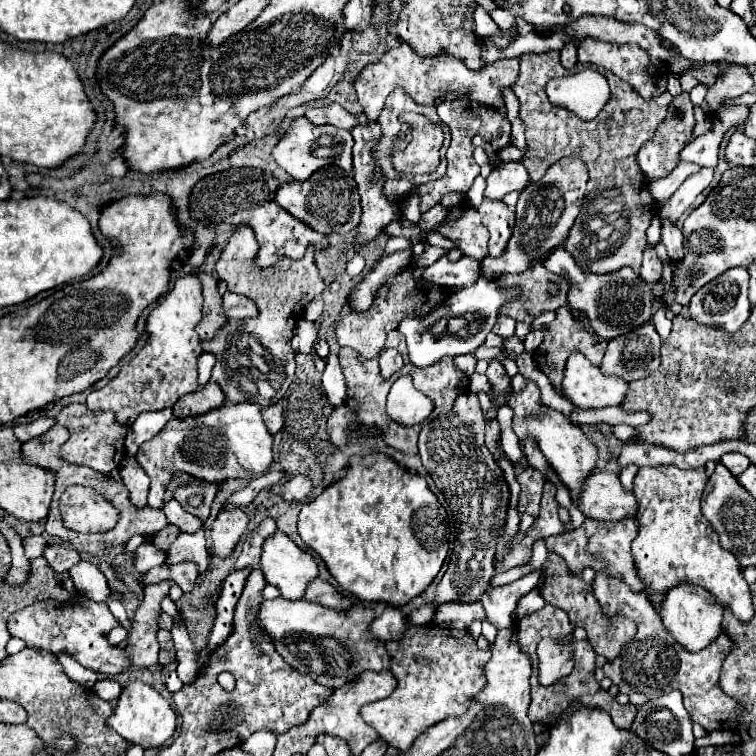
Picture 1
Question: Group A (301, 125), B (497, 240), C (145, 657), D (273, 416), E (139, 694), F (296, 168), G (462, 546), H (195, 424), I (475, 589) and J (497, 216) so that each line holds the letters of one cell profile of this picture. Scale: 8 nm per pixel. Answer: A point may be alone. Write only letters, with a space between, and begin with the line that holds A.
A F
B J
C
D
E
G I
H

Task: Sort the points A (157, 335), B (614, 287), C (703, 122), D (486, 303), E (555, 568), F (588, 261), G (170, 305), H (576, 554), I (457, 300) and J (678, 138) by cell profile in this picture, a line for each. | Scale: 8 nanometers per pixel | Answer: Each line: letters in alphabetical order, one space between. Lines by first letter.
A G
B
C
D I
E
F
H
J

